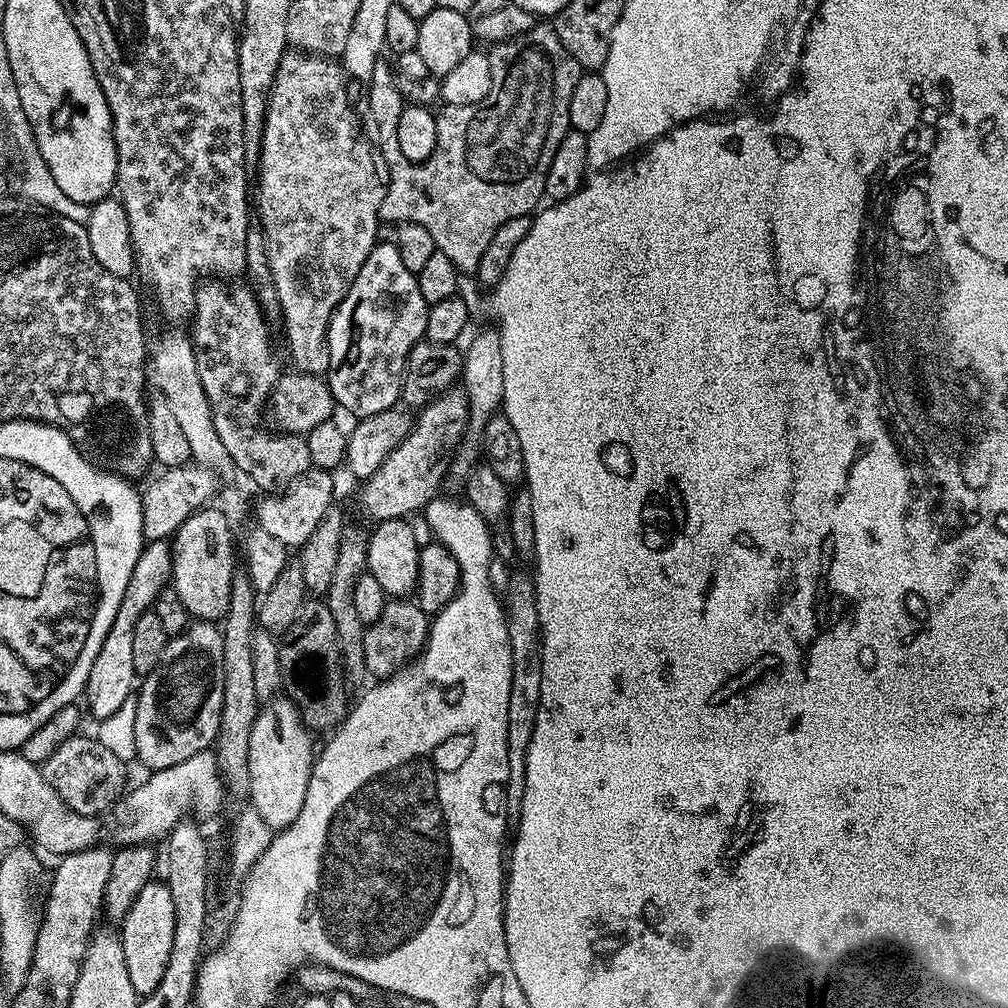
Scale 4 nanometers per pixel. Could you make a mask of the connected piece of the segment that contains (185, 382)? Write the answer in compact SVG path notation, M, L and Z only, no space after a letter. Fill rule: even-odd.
M160 336L150 344L150 359L146 364L150 380L155 391L166 394L170 402L170 410L174 410L174 418L178 418L178 426L182 426L186 434L186 442L190 442L192 460L203 462L213 470L233 467L231 458L222 446L222 438L218 438L218 430L212 425L210 402L202 390L202 380L198 378L198 362L192 341L184 336Z

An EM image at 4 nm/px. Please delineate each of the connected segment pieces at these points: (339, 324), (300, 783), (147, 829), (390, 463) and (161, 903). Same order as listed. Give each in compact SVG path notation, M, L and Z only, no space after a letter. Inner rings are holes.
M377 243L328 324L330 366L326 379L341 409L361 418L397 407L406 358L412 347L424 340L429 307L418 290L416 273L406 270L395 243Z
M273 698L261 707L254 722L254 730L250 730L250 786L248 796L251 807L258 810L262 816L262 822L273 830L289 828L302 814L302 802L306 802L306 790L312 777L314 763L314 748L312 752L313 733L304 725L304 719L300 716L300 709L291 699Z
M215 751L199 752L186 758L186 762L178 762L178 766L157 768L149 776L152 777L142 781L132 793L129 791L115 805L112 836L117 840L117 845L163 841L174 830L174 826L189 815L188 800L200 816L212 816L224 804L226 789L220 779Z
M463 387L447 388L441 396L419 409L408 437L384 459L371 477L363 481L361 510L372 522L399 520L411 517L411 512L419 513L430 501L437 499L439 492L436 491L444 475L453 467L454 457L461 447L460 439L468 431L468 396Z
M153 878L146 886L142 886L142 890L138 890L134 904L130 906L118 928L122 950L126 954L126 970L130 973L130 982L140 998L158 990L166 962L170 962L170 949L174 947L174 898L170 898L167 883L160 881L159 884L158 880Z

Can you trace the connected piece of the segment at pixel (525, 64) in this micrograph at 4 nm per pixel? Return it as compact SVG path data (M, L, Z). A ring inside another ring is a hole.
M538 22L533 28L526 30L526 34L501 44L491 45L488 57L490 58L490 70L492 71L490 94L486 94L486 98L482 98L482 102L477 104L462 106L461 108L444 106L441 107L442 110L439 109L436 118L436 129L438 130L436 149L434 154L430 154L430 158L423 160L421 164L410 162L410 158L406 158L406 154L402 154L402 149L398 147L398 118L402 114L404 107L406 107L406 103L399 94L396 85L398 76L393 65L389 61L387 64L387 59L381 58L374 66L374 74L366 81L368 112L372 115L373 122L376 123L376 144L380 147L380 156L384 159L385 166L388 167L386 187L382 198L382 206L380 207L380 219L387 223L389 220L389 225L392 226L398 224L422 226L422 230L427 230L430 238L434 238L436 251L446 254L446 258L450 258L450 262L454 262L456 271L461 274L475 273L478 262L482 262L482 254L486 250L486 245L490 243L490 238L494 238L494 234L498 231L498 226L502 226L502 222L510 222L510 218L527 216L537 211L538 205L541 203L539 200L542 200L544 196L546 170L550 170L550 162L554 159L554 150L558 150L558 142L562 142L562 138L566 138L566 134L570 130L570 94L574 94L574 86L578 86L578 78L582 74L580 63L576 61L574 54L570 54L570 50L566 50L566 46L562 46L555 27L548 22Z

